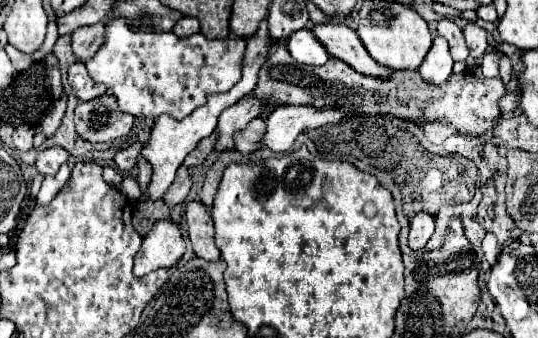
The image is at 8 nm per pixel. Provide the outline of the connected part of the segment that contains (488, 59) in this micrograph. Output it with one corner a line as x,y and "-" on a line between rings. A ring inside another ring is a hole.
487,52
481,60
481,70
487,78
493,78
499,74
499,56
495,52

